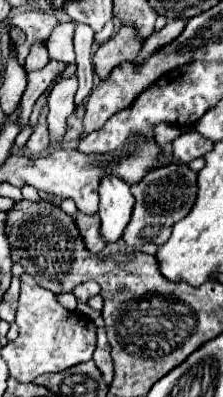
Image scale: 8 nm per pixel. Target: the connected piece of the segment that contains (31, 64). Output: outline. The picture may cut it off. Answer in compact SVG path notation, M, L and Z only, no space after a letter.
M36 43L32 49L30 49L30 55L26 57L26 63L24 63L24 69L26 71L34 71L34 69L42 69L46 63L50 61L48 57L48 51L46 51L46 45L44 43Z

